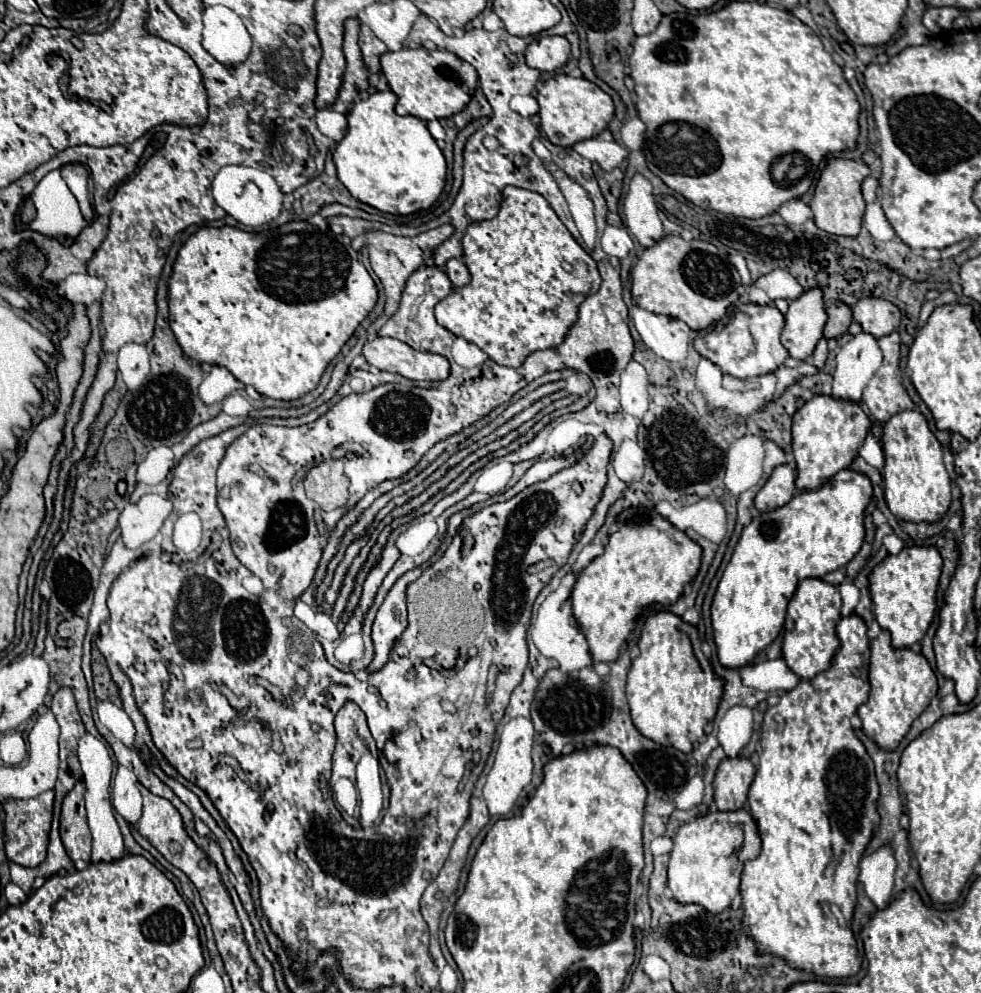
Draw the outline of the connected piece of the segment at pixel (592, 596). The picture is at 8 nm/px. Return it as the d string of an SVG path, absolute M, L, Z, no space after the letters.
M630 506L616 518L618 530L610 534L604 554L594 558L572 590L572 612L578 620L594 662L618 658L638 614L650 604L672 604L700 570L702 548L686 532L670 526L654 508Z

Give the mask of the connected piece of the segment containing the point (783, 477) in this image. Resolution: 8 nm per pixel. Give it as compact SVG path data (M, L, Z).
M782 464L774 468L768 482L756 494L754 504L758 510L766 512L786 504L794 494L796 494L796 468L792 468L790 464Z

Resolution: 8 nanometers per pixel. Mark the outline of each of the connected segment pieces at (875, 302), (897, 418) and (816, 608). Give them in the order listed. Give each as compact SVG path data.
M860 298L858 304L852 306L852 312L864 332L870 332L876 338L892 334L902 320L898 306L884 298Z
M916 410L894 414L882 430L884 448L884 500L890 512L910 522L934 522L950 506L952 484L942 462L942 444L928 428L926 418Z
M804 578L798 584L792 600L788 602L782 638L782 656L798 678L814 678L830 666L830 660L838 648L836 624L840 622L840 604L842 600L838 588L822 578Z

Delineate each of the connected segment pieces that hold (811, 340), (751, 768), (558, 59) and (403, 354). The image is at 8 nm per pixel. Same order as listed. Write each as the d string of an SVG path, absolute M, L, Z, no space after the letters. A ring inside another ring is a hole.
M814 288L804 290L802 296L790 300L782 330L782 344L796 360L806 360L814 352L816 342L822 338L828 318L822 296L822 290Z
M724 758L714 778L714 800L718 810L738 810L746 804L748 788L754 780L756 766L750 758Z
M540 36L526 46L526 64L540 72L560 70L570 56L570 44L564 36Z
M374 338L364 344L362 354L378 370L398 372L410 380L444 380L450 372L444 356L418 352L396 338Z

